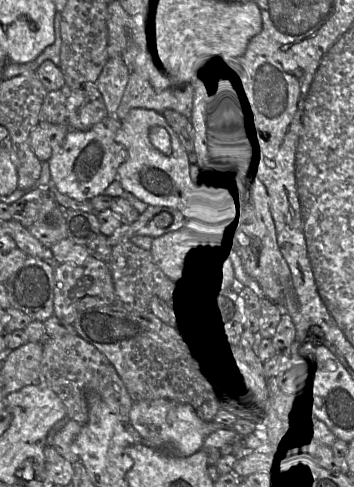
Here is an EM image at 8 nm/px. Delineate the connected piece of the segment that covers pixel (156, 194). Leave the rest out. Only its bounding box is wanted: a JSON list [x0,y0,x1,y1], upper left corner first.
[115,109,200,217]

